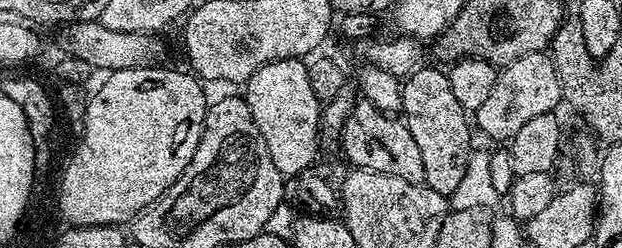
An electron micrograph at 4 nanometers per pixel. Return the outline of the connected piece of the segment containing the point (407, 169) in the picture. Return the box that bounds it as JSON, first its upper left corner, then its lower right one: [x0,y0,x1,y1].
[341,99,424,185]

